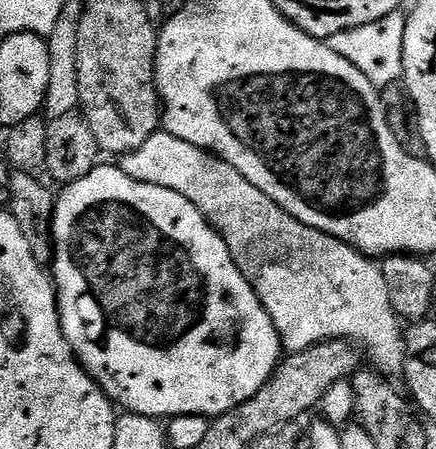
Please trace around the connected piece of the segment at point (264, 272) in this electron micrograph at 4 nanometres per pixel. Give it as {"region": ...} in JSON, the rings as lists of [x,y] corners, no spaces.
{"region":[[[157,131],[142,147],[123,154],[118,168],[130,179],[178,191],[200,209],[230,247],[238,271],[266,307],[288,353],[300,353],[323,341],[350,341],[360,346],[377,370],[403,370],[402,321],[390,303],[384,273],[373,258],[306,227],[238,175],[230,163],[167,131]]]}

